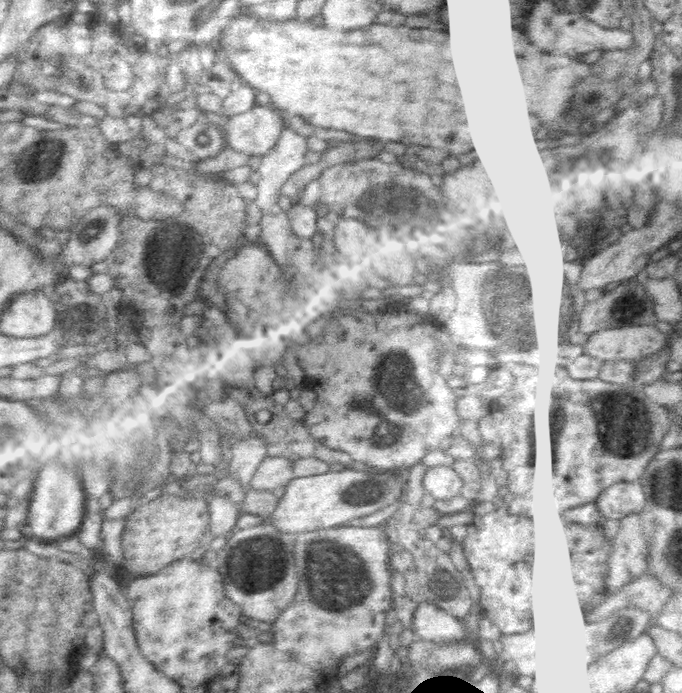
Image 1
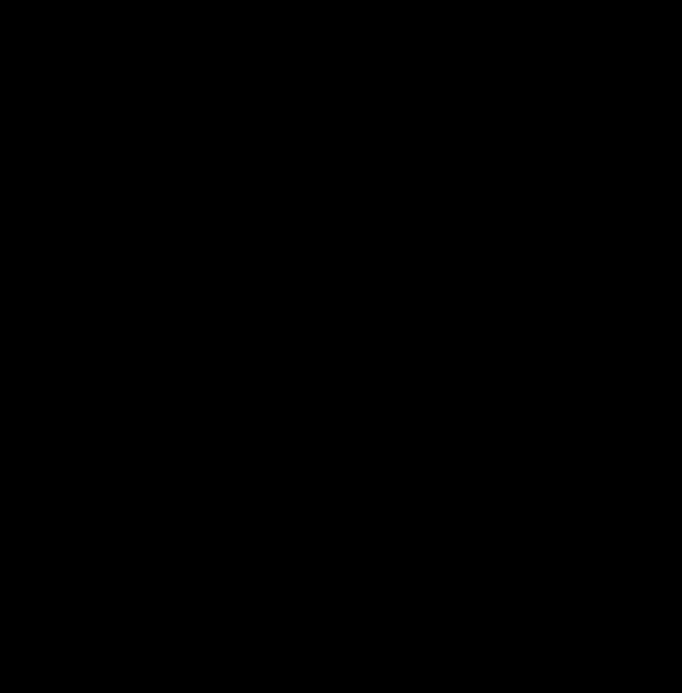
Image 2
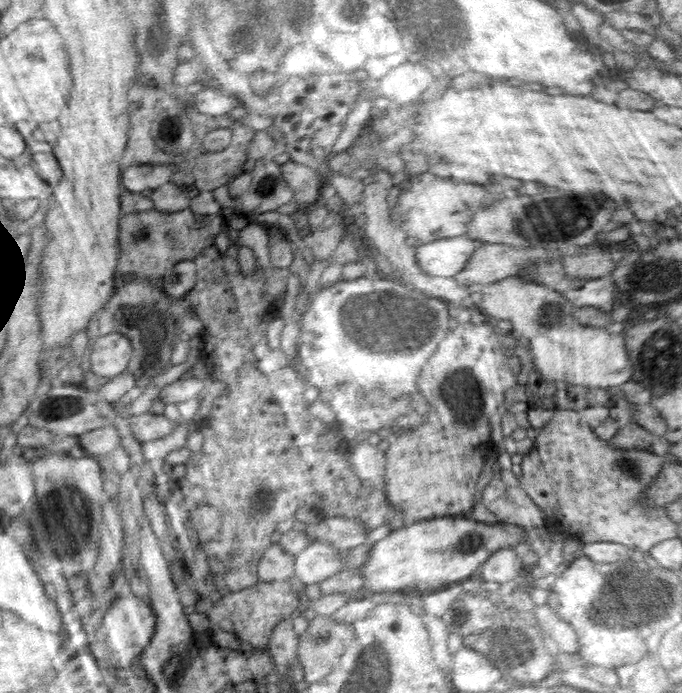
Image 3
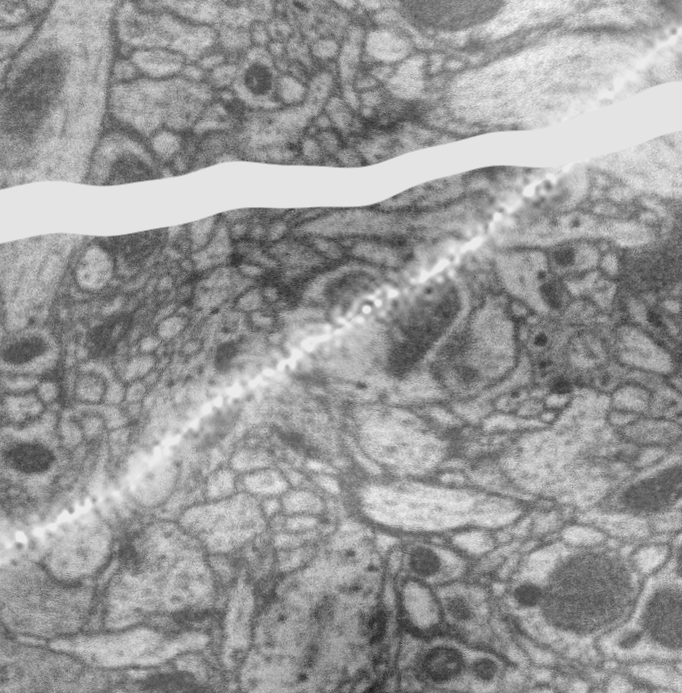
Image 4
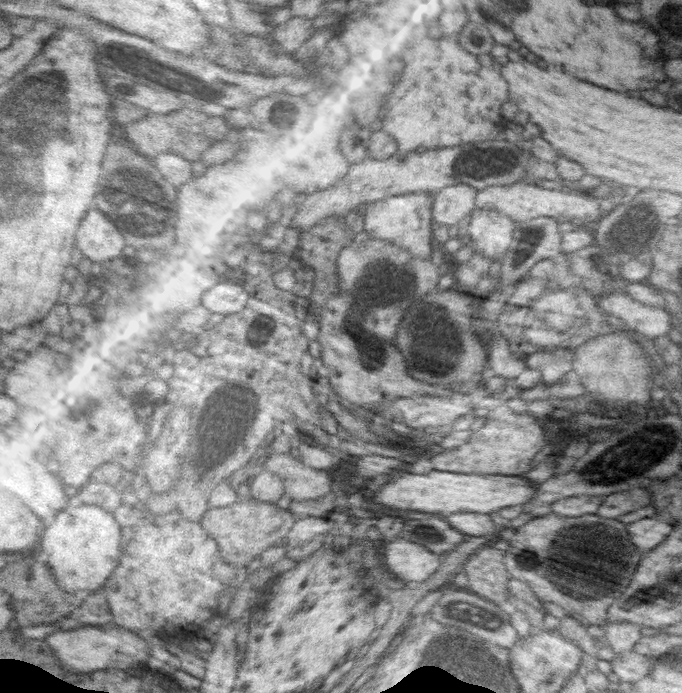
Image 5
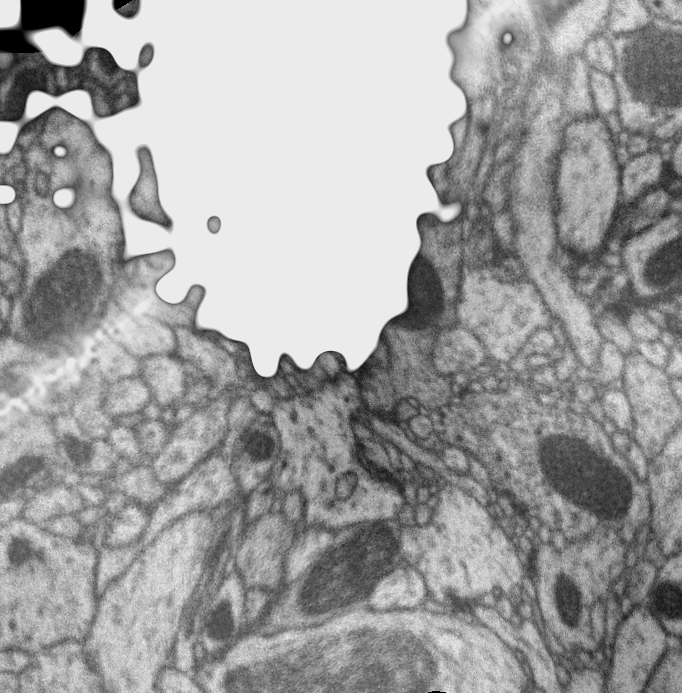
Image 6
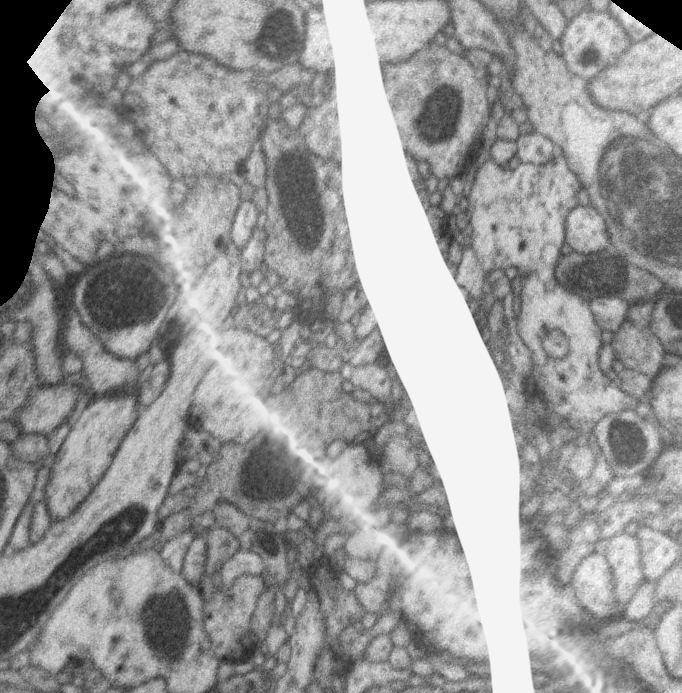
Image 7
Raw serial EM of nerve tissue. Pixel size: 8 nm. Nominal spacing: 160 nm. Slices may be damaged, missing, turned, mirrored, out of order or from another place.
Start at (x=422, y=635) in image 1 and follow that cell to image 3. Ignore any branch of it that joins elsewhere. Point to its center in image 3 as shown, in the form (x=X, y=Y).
(x=472, y=676)

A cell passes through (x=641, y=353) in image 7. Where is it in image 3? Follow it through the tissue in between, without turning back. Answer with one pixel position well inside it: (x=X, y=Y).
(x=151, y=246)

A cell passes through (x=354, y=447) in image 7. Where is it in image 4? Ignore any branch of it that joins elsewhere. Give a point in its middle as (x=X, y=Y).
(x=382, y=254)

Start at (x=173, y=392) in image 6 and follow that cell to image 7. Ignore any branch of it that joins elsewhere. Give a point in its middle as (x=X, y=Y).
(x=623, y=553)

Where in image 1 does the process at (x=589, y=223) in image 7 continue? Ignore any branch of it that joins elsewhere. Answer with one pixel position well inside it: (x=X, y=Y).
(x=33, y=313)

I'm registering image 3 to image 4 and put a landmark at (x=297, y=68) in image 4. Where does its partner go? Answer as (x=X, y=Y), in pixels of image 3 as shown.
(x=309, y=153)

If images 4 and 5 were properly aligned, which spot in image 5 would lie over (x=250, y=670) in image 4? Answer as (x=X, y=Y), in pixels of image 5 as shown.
(x=238, y=682)

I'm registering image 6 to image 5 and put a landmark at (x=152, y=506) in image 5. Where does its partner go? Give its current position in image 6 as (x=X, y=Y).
(x=640, y=528)

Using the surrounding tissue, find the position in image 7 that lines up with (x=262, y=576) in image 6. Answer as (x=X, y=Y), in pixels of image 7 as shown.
(x=636, y=325)

